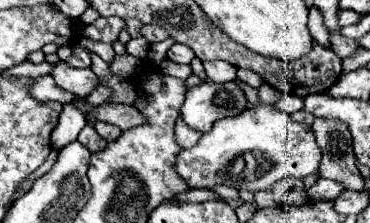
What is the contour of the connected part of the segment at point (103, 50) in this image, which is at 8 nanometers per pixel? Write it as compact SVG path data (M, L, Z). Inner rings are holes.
M81 36L77 40L77 44L81 44L83 48L95 52L99 58L103 58L107 64L111 64L111 60L115 58L115 52L113 52L113 46L111 44L105 44L105 42L95 42L95 40L87 40L85 36Z

